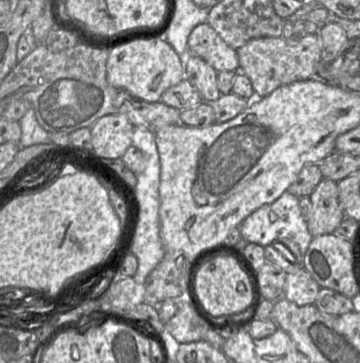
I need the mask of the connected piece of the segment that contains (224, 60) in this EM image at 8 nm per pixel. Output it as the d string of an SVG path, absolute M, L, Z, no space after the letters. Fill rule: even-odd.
M207 23L192 30L187 47L188 53L200 57L217 72L240 72L237 50L228 46Z

